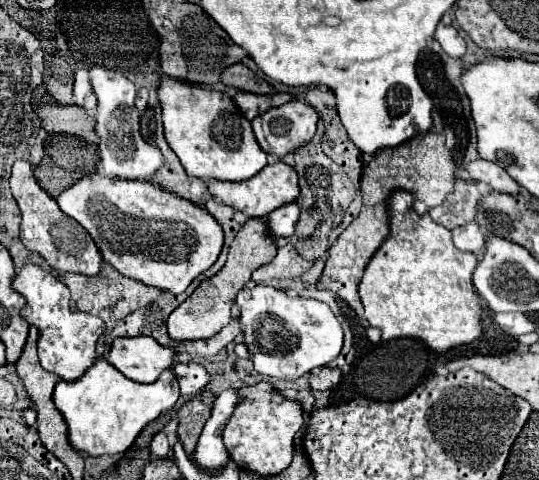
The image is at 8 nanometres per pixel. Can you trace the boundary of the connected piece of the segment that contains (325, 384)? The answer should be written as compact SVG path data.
M311 372L311 378L309 378L311 390L329 390L337 382L339 382L339 376L313 376L313 372Z

